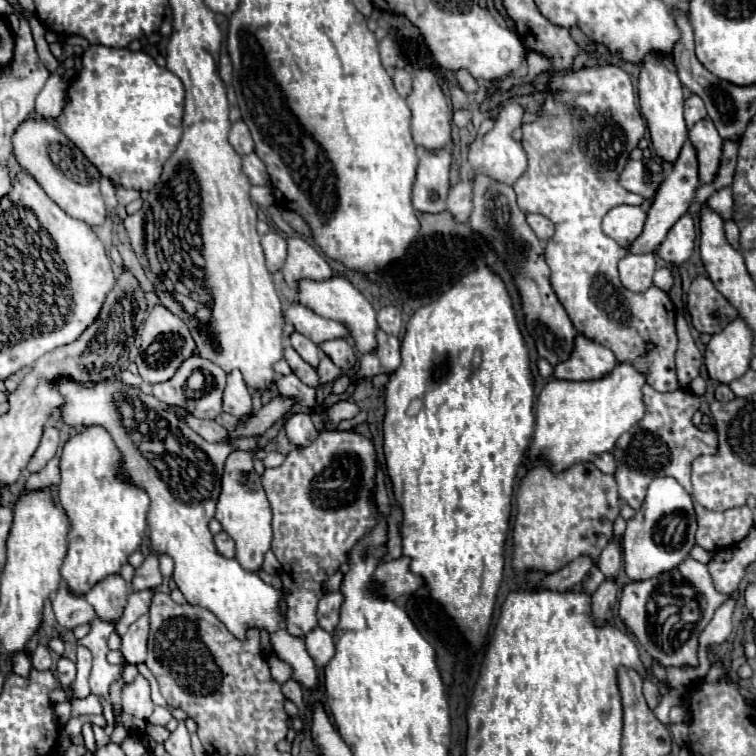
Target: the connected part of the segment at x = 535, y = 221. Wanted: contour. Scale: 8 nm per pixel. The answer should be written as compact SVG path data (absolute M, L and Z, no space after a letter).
M528 215L528 225L532 227L532 231L542 239L550 239L554 235L554 225L550 219L542 217L542 215Z

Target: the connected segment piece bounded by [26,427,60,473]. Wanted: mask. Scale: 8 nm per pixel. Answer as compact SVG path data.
M48 427L48 429L44 429L44 435L42 435L42 441L40 441L40 445L38 445L38 449L36 449L36 453L32 455L32 459L30 459L30 463L28 463L28 471L30 473L38 473L38 471L42 471L44 469L44 465L56 455L56 449L58 449L58 431L54 429L54 427Z

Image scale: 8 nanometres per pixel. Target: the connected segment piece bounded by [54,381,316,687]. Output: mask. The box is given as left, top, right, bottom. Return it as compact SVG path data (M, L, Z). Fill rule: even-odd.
M58 381L54 383L54 387L66 397L62 417L70 427L102 425L112 433L118 449L124 455L124 467L130 481L144 487L150 497L148 529L152 547L154 551L172 557L174 581L184 593L186 601L210 609L238 639L244 637L244 631L248 627L268 629L272 635L274 651L280 659L292 665L294 679L304 687L312 687L316 683L316 665L306 653L304 639L290 637L286 631L286 619L276 611L280 591L266 585L258 575L246 573L238 565L238 561L218 555L214 549L212 533L208 531L208 519L214 517L216 499L220 495L222 469L228 455L236 449L234 443L208 443L200 435L196 435L186 423L168 413L166 417L162 417L168 421L168 435L160 441L162 447L156 447L158 451L148 449L146 453L142 453L130 439L128 431L122 427L116 403L118 399L124 399L126 393L118 383L102 381L94 387L80 387L74 381Z

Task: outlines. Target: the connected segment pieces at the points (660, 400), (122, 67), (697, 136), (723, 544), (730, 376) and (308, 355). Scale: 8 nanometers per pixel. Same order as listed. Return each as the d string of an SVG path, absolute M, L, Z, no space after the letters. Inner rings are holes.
M650 385L642 389L646 401L646 415L638 425L638 431L628 431L622 435L620 445L620 459L616 459L616 473L614 479L618 483L618 495L624 503L632 509L640 509L646 497L646 489L654 477L670 475L680 481L680 485L692 493L690 483L690 467L696 457L714 455L718 449L718 437L714 431L700 431L692 425L692 415L700 407L700 399L688 389L676 389L672 393L658 393Z
M92 45L82 55L82 71L68 89L68 103L62 115L58 117L58 127L86 155L86 159L96 165L96 169L114 185L150 191L158 183L166 157L170 157L174 145L178 145L182 137L182 111L182 81L166 67L158 67L150 55L142 51Z
M710 119L698 121L690 133L688 133L690 143L696 149L698 157L698 173L702 183L710 183L714 179L714 173L720 163L722 155L722 139L718 137L718 131Z
M698 503L694 507L698 515L696 543L710 553L734 547L754 527L752 511L748 505L726 511L710 511Z
M738 317L706 345L704 363L710 379L728 385L748 371L752 357L752 331Z
M294 331L292 335L290 335L290 345L296 349L296 353L306 361L306 363L310 363L312 367L316 367L318 365L318 345L316 343L312 343L308 337L304 337L304 335L300 335L298 331Z

